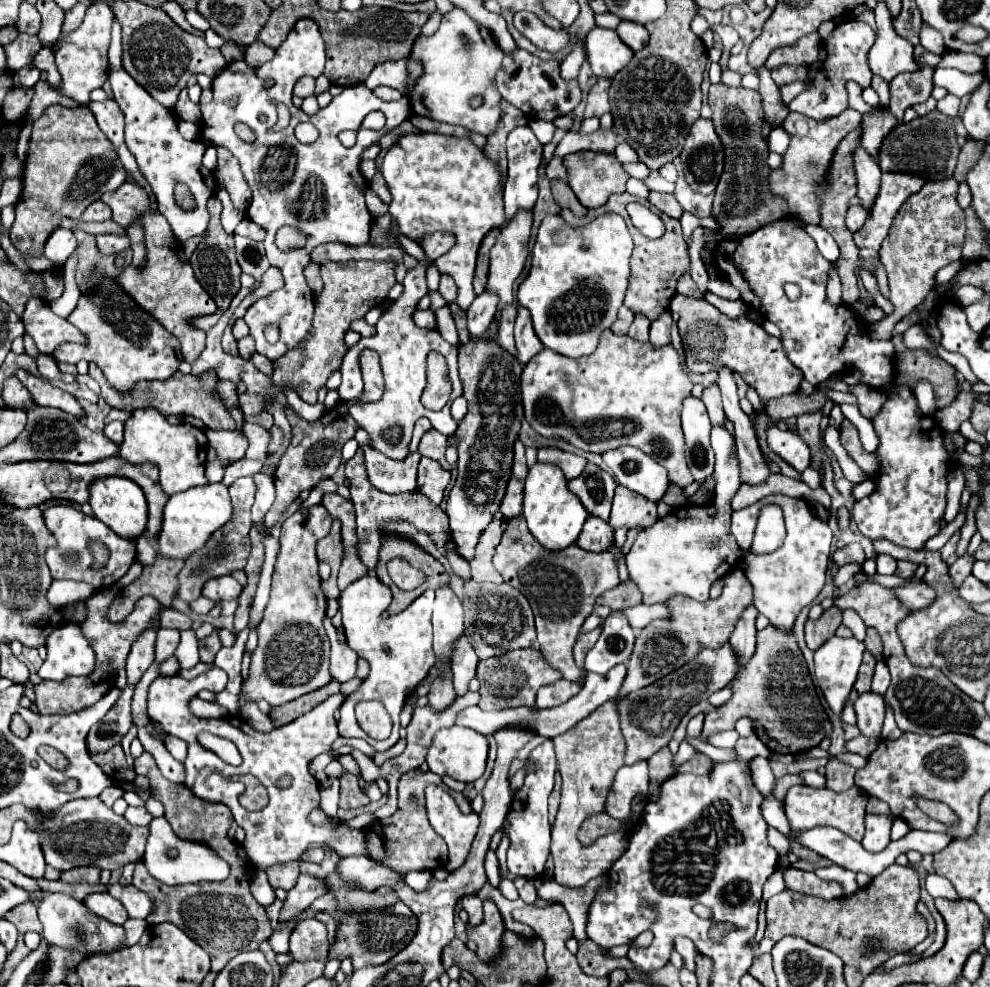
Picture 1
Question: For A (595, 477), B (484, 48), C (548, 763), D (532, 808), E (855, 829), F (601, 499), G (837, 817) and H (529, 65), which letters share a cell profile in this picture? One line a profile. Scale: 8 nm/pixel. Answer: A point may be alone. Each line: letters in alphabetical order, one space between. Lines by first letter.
A F
B
C D
E G
H

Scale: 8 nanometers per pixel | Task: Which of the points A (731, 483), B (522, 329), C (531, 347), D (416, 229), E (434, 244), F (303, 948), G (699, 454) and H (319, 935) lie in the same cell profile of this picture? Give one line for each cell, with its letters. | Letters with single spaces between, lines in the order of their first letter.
A
B C
D
E
F H
G

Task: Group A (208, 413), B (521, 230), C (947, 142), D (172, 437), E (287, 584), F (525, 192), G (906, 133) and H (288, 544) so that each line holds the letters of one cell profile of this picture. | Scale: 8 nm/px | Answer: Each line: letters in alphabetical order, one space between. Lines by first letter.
A
B
C G
D
E H
F

